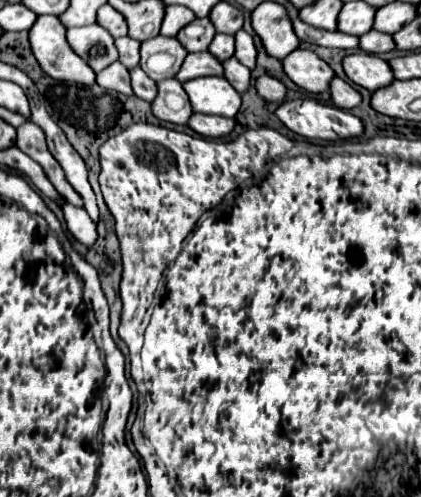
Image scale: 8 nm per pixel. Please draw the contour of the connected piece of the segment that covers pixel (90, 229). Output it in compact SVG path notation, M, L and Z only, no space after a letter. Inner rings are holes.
M63 203L63 213L65 213L65 221L67 221L67 229L71 231L71 235L81 241L87 247L93 247L93 243L97 241L97 225L89 219L85 209L73 207L69 203Z

